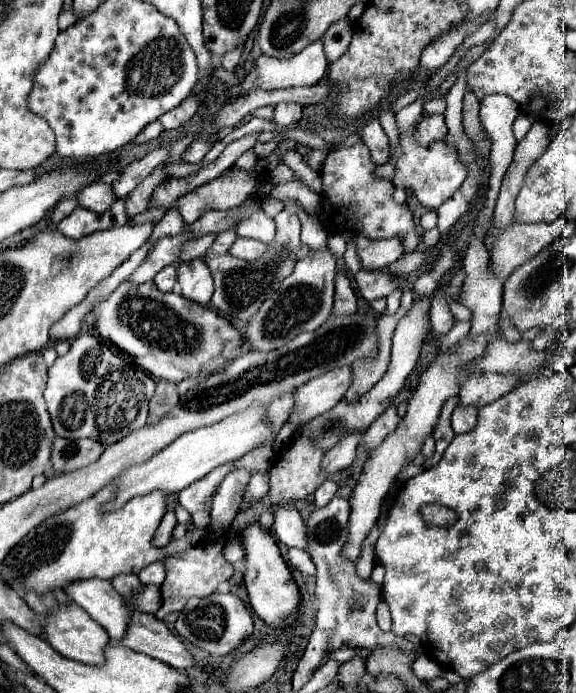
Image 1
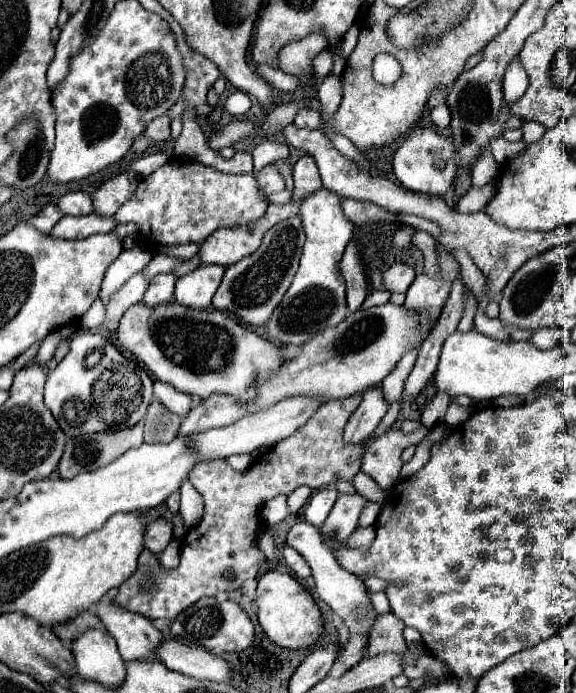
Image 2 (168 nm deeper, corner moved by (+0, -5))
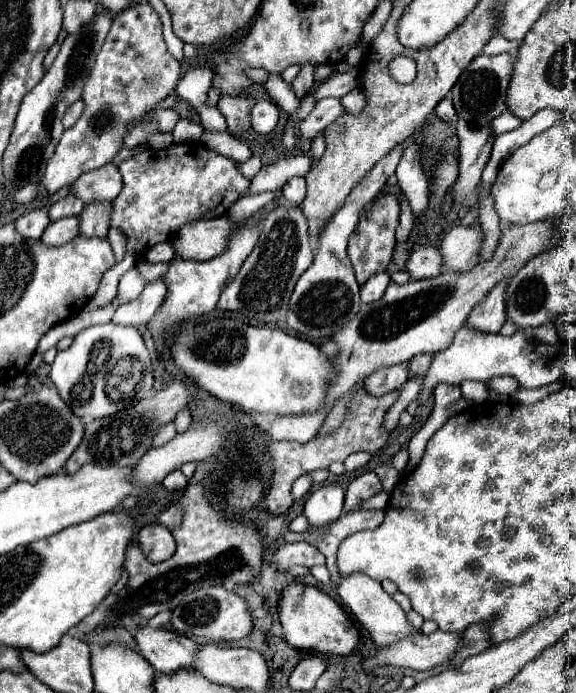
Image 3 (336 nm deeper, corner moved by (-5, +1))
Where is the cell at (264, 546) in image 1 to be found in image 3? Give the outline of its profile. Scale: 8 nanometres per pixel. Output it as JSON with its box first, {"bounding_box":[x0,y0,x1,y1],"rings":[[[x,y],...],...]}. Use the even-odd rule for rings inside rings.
{"bounding_box":[277,581,359,655],"rings":[[[297,581],[287,585],[281,593],[277,611],[283,627],[283,637],[295,649],[321,651],[323,655],[349,655],[359,647],[359,631],[353,621],[329,595],[325,595],[313,585],[303,585]]]}

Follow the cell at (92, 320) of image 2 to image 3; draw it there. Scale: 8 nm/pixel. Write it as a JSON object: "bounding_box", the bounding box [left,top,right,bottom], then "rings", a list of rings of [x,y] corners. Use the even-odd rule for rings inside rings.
{"bounding_box":[85,143,251,311],"rings":[[[173,143],[167,149],[145,149],[133,159],[127,159],[119,165],[119,171],[123,175],[123,191],[119,197],[113,201],[113,215],[111,215],[111,227],[117,227],[125,233],[127,237],[127,255],[121,263],[115,264],[108,269],[99,284],[97,293],[85,305],[85,311],[91,311],[96,308],[104,307],[117,295],[118,285],[123,273],[133,269],[137,263],[137,255],[141,257],[149,247],[155,243],[167,241],[175,231],[181,231],[187,223],[193,223],[197,219],[213,219],[221,217],[223,213],[229,211],[229,207],[249,195],[249,185],[251,181],[241,175],[237,169],[235,161],[205,149],[201,143]]]}

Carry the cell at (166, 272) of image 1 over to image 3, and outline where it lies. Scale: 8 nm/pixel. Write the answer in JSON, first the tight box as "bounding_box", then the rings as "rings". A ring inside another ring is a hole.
{"bounding_box":[113,279,167,327],"rings":[[[161,279],[147,283],[143,293],[135,301],[125,303],[115,311],[113,323],[131,325],[131,327],[147,325],[153,319],[155,311],[163,305],[165,295],[167,295],[167,285]]]}

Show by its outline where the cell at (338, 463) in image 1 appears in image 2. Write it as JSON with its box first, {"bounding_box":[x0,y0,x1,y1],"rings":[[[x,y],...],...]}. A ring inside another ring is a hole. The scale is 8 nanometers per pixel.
{"bounding_box":[346,387,390,441],"rings":[[[372,387],[366,389],[362,393],[362,403],[360,407],[354,411],[354,415],[350,417],[348,425],[346,425],[346,441],[364,441],[366,437],[370,437],[378,425],[378,421],[386,415],[390,403],[384,399],[384,393],[380,387]]]}

